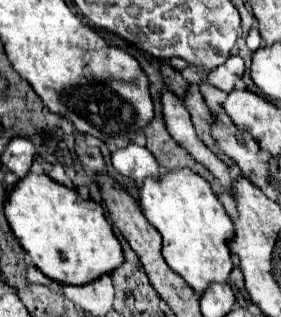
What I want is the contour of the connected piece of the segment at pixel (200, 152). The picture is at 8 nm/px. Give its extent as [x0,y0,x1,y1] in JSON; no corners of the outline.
[162,91,234,195]

